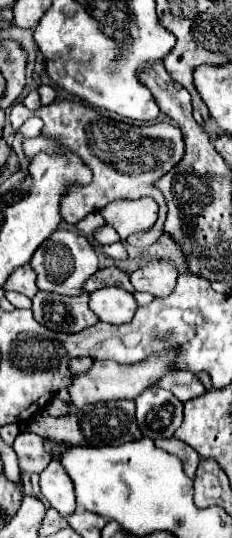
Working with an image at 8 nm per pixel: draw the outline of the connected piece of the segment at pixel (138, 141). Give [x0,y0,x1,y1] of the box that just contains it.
[23,101,185,225]

